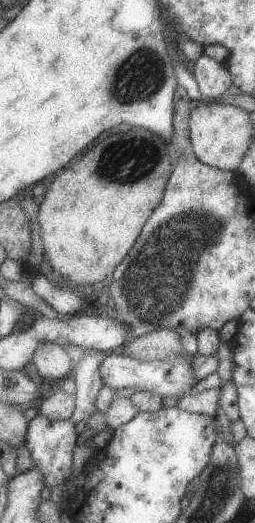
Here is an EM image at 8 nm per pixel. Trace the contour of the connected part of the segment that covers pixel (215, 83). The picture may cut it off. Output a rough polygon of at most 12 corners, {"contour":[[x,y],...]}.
{"contour":[[203,55],[192,76],[203,99],[227,93],[227,64]]}

